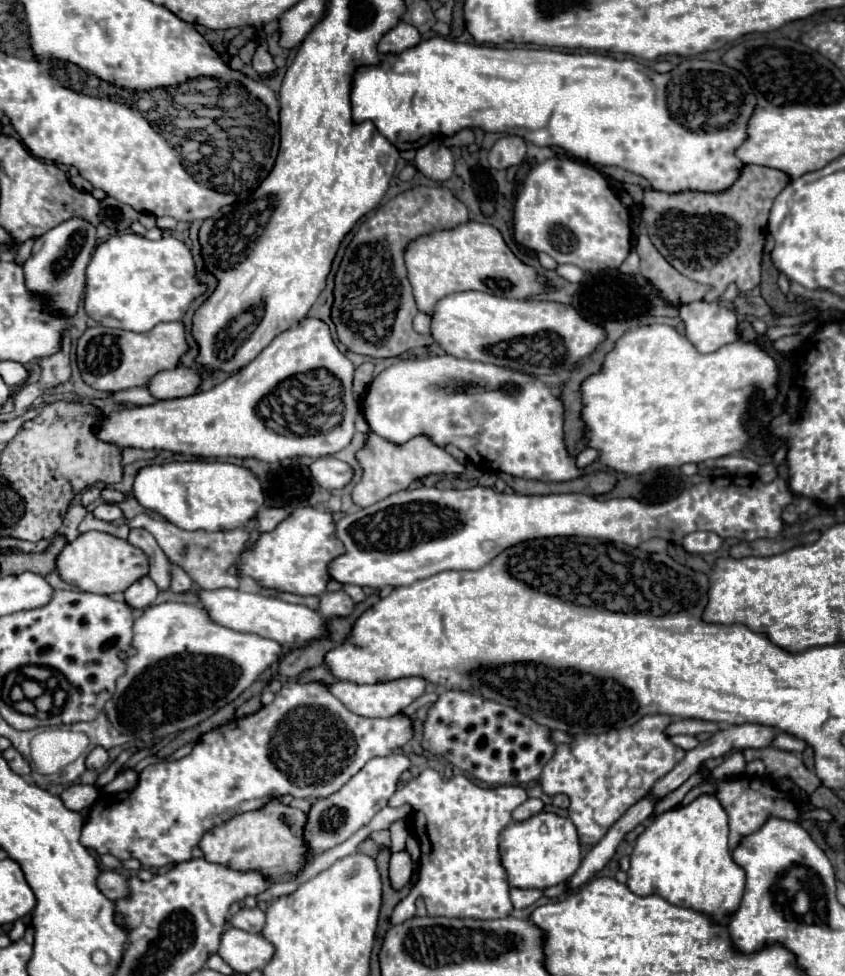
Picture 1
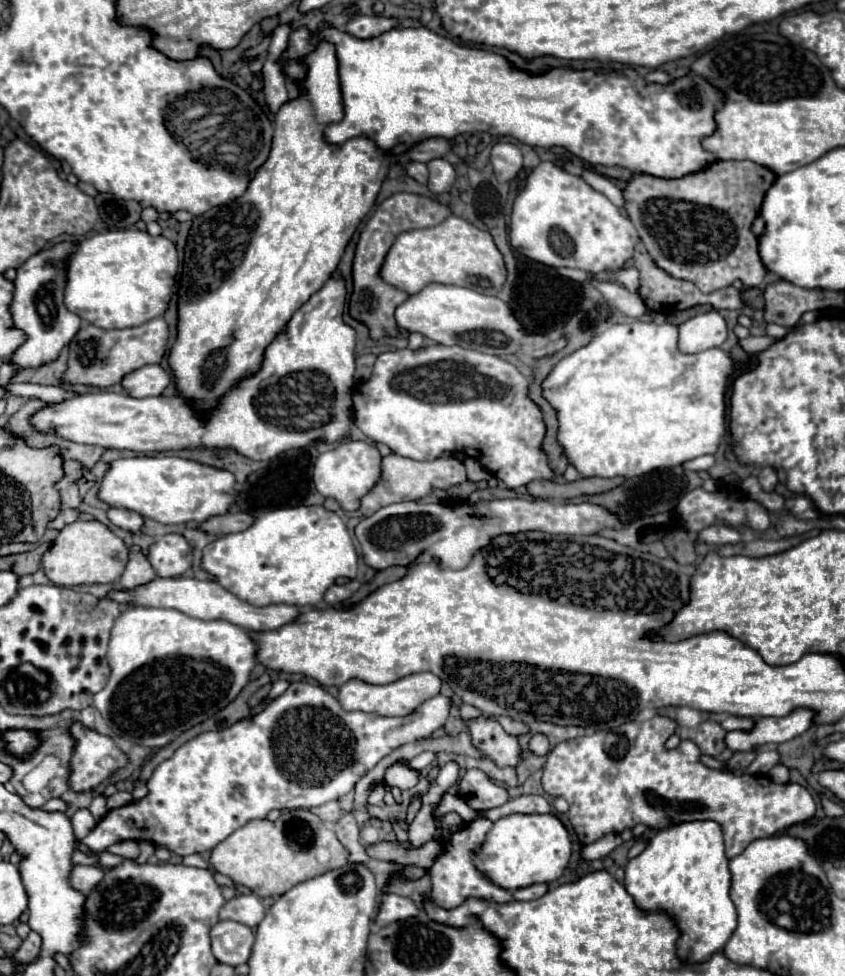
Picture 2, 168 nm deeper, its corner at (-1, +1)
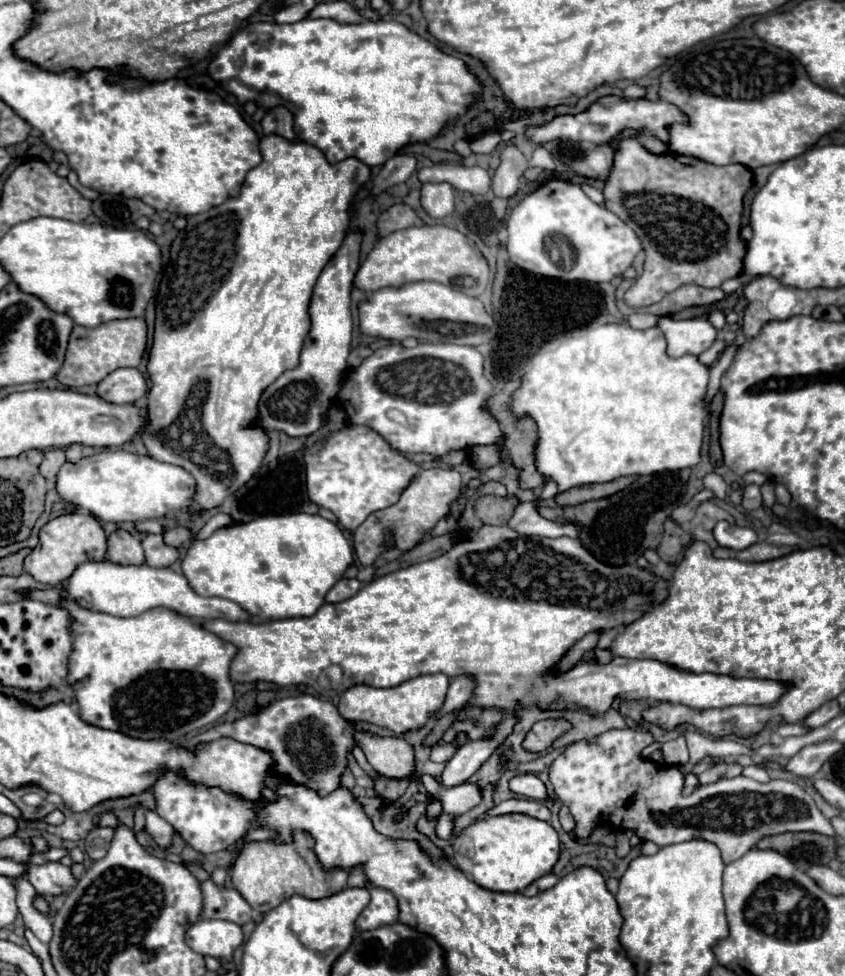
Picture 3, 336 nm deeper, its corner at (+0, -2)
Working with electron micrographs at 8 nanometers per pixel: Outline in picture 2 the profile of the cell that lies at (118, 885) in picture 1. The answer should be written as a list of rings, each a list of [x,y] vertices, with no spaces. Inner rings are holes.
[[[74,865],[72,869],[72,887],[82,891],[82,893],[90,893],[94,891],[94,885],[98,885],[98,881],[102,881],[104,877],[104,869],[100,867],[86,867],[86,865]]]

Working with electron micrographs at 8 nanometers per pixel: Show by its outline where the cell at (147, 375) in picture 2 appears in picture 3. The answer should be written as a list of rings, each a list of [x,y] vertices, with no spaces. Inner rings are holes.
[[[117,368],[97,384],[97,396],[111,404],[135,404],[149,392],[147,376],[137,368]]]

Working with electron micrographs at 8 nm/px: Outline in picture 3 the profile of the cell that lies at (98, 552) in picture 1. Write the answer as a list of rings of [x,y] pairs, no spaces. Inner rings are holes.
[[[73,512],[49,520],[39,530],[39,544],[25,558],[23,568],[37,582],[47,586],[59,586],[73,574],[73,568],[77,564],[83,564],[85,560],[105,560],[105,554],[107,554],[107,536],[99,520],[95,520],[95,516],[91,514]]]

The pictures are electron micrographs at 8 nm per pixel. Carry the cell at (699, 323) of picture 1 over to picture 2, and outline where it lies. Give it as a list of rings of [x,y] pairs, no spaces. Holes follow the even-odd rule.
[[[718,311],[700,313],[678,327],[678,347],[682,353],[700,353],[712,347],[720,347],[728,339],[726,319]]]

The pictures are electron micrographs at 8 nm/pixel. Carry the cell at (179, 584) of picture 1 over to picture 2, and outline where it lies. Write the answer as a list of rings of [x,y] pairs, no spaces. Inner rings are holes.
[[[168,533],[150,547],[150,563],[160,577],[182,577],[192,565],[192,549],[178,533]]]

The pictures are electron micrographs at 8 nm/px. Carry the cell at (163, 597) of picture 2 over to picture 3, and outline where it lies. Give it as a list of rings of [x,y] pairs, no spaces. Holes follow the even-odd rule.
[[[111,560],[101,562],[85,562],[79,564],[65,580],[63,588],[71,594],[73,600],[77,600],[83,608],[99,610],[111,616],[137,616],[151,608],[169,608],[175,610],[181,616],[189,618],[223,618],[223,620],[247,620],[247,612],[225,598],[203,598],[191,590],[183,574],[173,572],[171,568],[149,568],[147,564],[113,564]]]

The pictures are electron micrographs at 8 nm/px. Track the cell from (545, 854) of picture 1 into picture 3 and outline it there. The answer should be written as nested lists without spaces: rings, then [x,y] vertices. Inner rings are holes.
[[[505,814],[505,816],[479,818],[453,840],[453,860],[455,860],[457,868],[471,874],[473,882],[477,882],[485,890],[493,890],[493,892],[521,892],[521,890],[525,890],[533,880],[549,874],[553,870],[557,858],[559,858],[559,836],[553,830],[553,826],[543,820],[525,816],[525,814]],[[467,840],[471,842],[469,846],[465,846]]]

